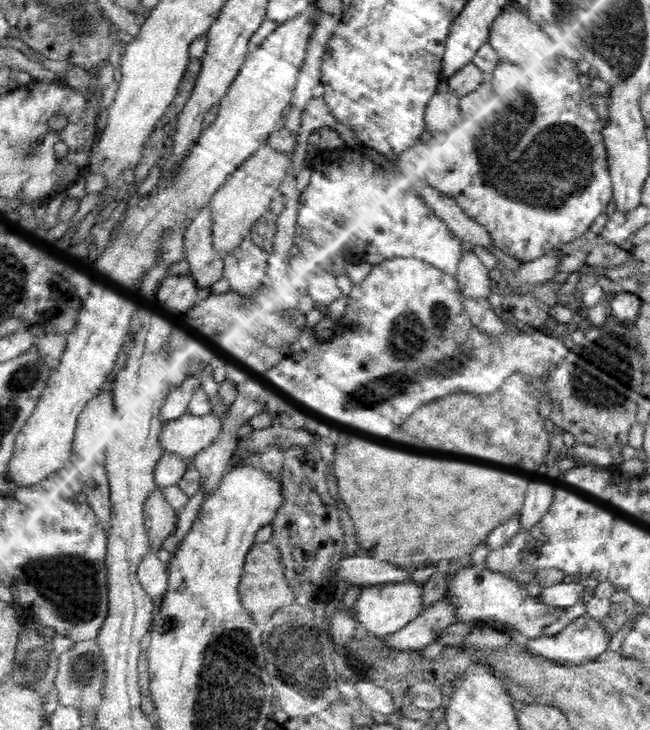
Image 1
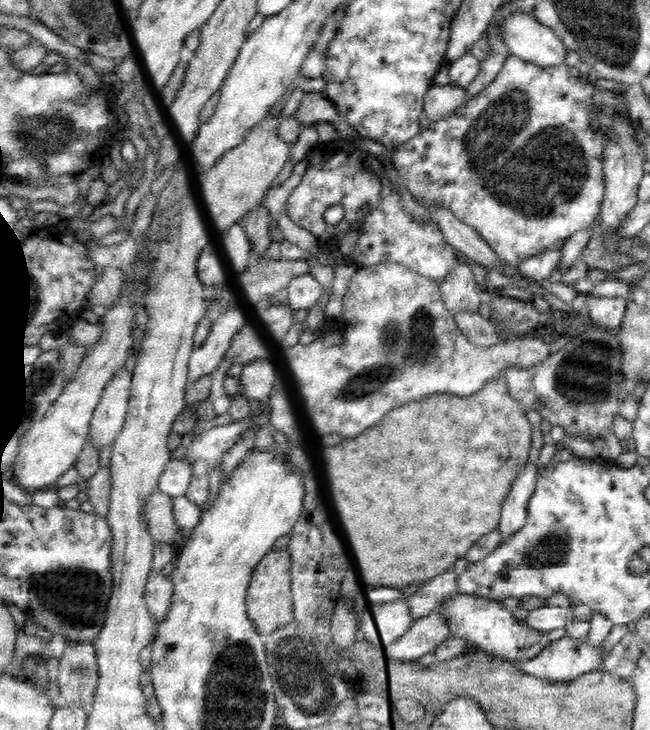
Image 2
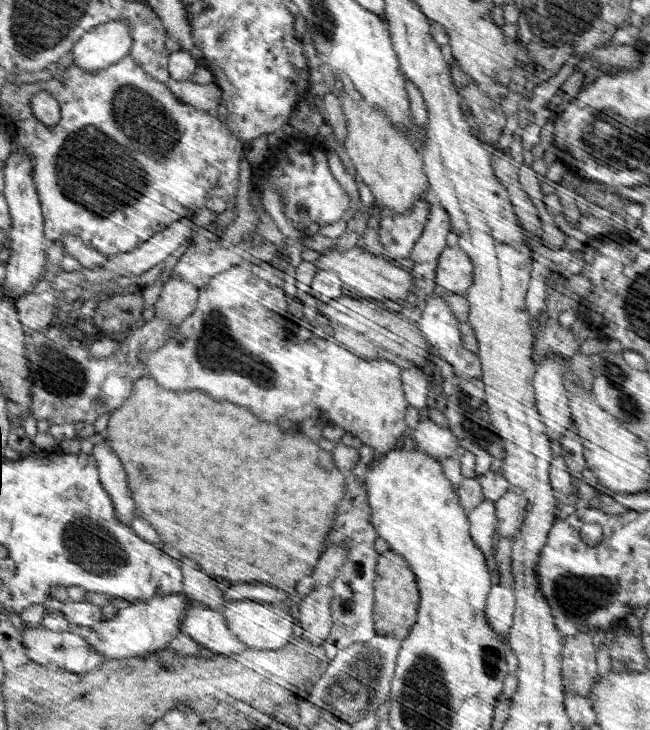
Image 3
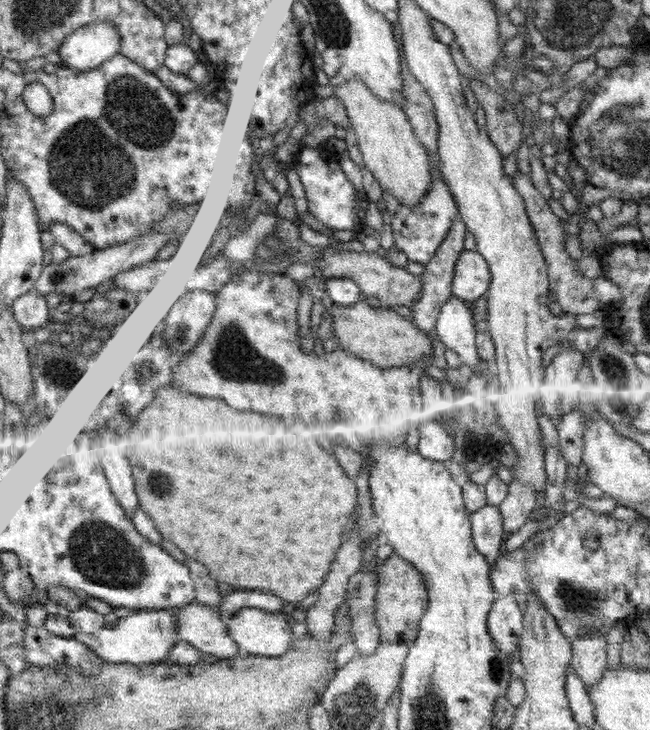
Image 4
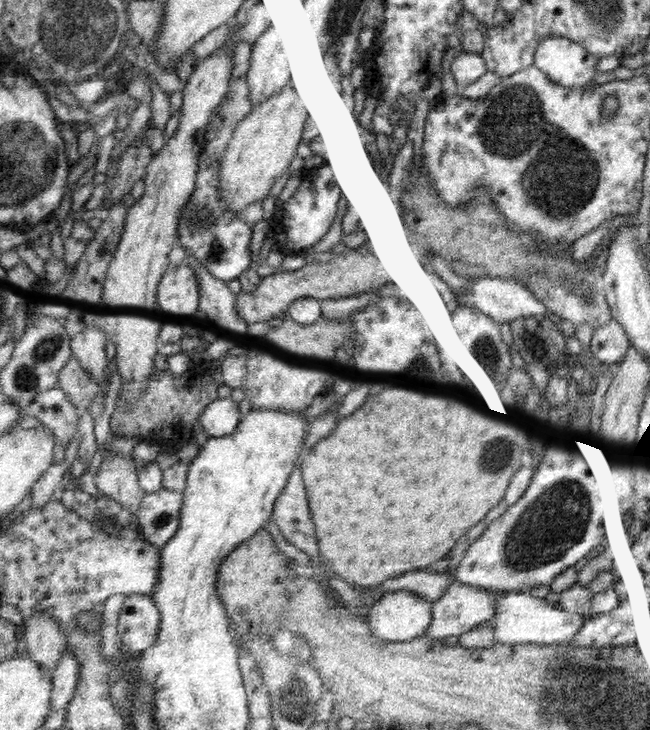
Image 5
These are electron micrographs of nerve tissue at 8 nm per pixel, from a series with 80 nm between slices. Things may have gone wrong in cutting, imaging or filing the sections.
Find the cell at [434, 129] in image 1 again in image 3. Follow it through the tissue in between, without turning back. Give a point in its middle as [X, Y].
[207, 96]

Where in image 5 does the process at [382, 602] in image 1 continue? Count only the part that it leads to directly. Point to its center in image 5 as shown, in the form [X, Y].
[399, 616]

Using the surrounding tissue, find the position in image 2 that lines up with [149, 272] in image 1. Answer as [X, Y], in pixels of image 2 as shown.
[183, 242]

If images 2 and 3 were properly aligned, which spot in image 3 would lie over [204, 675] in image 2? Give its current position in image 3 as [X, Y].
[457, 679]

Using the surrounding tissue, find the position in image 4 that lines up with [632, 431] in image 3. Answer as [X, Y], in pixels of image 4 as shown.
[629, 432]

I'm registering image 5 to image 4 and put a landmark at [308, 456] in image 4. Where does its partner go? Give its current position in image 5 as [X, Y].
[350, 433]

